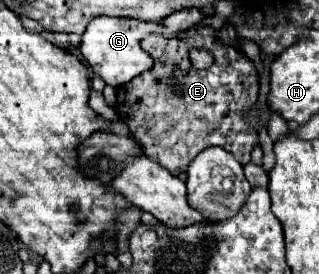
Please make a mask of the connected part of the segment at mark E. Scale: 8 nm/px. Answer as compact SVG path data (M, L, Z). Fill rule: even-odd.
M150 34L142 40L142 48L154 58L154 66L136 76L132 82L116 90L116 114L128 126L130 136L144 150L148 158L156 158L170 174L178 176L188 170L190 162L206 148L220 146L234 154L240 164L250 162L250 152L258 142L258 132L244 120L244 112L250 110L258 100L258 74L254 64L232 46L222 46L218 38L198 36L182 40L164 40L160 34ZM190 48L206 48L214 54L214 64L208 70L196 70L188 60Z

